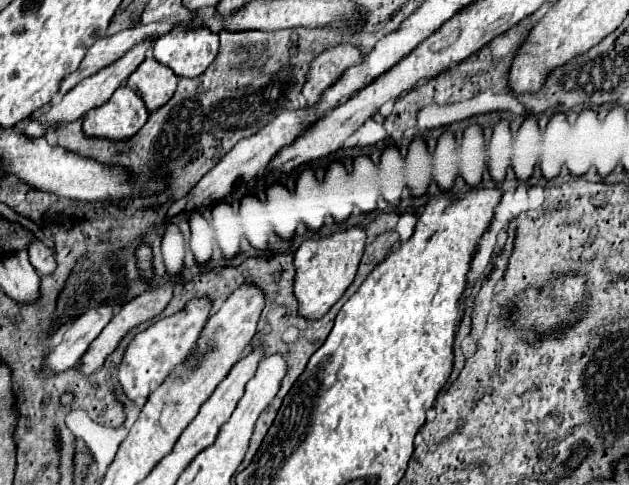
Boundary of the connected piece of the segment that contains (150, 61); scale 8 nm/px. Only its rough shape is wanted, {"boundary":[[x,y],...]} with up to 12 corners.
{"boundary":[[154,57],[126,85],[156,111],[174,95],[176,73]]}

